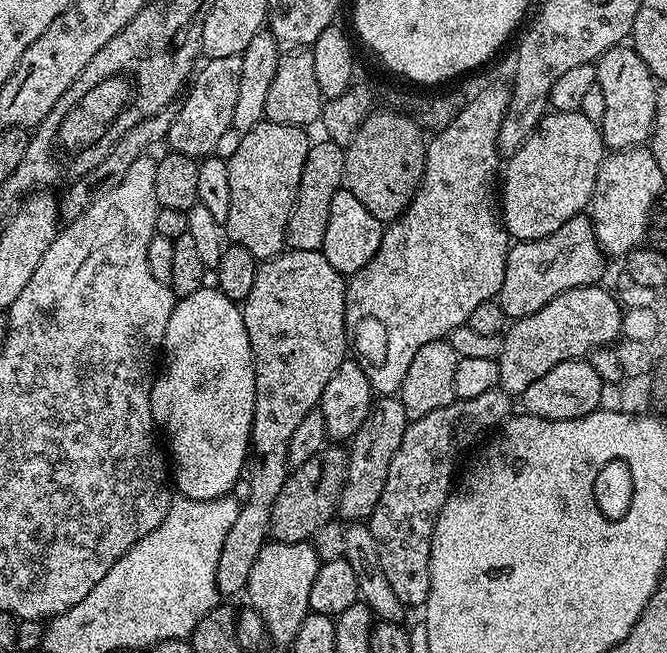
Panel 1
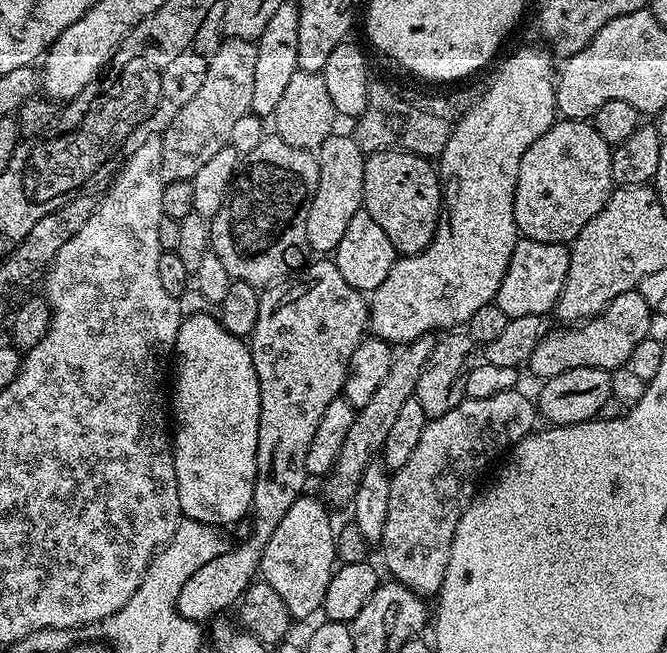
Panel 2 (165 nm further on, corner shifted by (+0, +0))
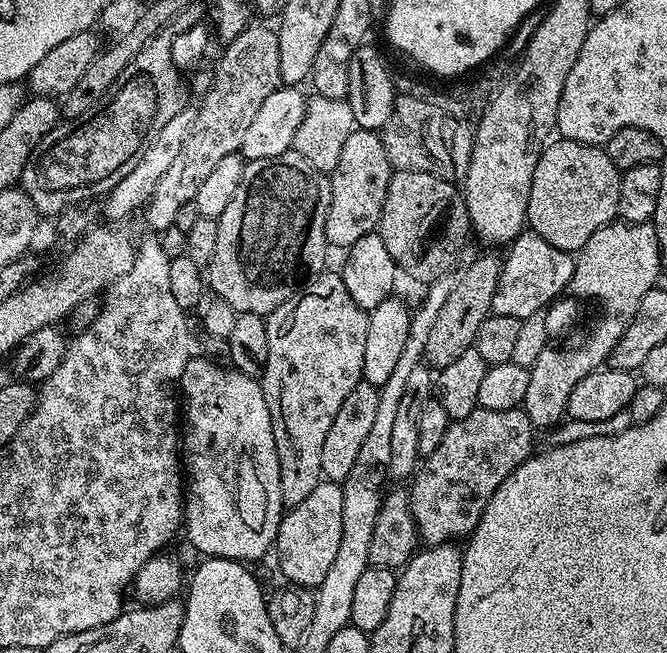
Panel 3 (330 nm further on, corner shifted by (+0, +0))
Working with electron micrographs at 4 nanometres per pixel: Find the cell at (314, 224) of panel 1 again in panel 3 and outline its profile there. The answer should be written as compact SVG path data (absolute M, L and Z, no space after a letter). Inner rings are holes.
M356 127L342 146L342 154L338 157L338 166L330 173L332 193L330 194L330 210L326 214L324 233L333 249L347 250L354 242L358 242L358 238L377 231L382 206L386 202L386 190L393 171L390 158L386 158L386 146L382 142L380 132L371 128Z

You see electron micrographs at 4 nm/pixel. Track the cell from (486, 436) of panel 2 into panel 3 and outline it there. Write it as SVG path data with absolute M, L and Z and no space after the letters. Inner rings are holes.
M477 406L466 418L451 421L446 438L434 454L423 457L412 484L412 517L417 537L435 546L472 535L494 490L519 464L533 455L534 429L523 407L514 410L486 410Z

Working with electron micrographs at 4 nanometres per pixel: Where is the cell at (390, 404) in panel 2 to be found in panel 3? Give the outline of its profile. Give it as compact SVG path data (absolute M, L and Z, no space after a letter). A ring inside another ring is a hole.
M499 255L480 256L457 278L456 285L448 288L448 297L442 311L434 326L430 326L430 334L426 337L423 359L429 369L439 370L450 366L450 362L456 361L475 345L478 326L482 326L484 319L492 312L492 299L494 290L498 290L501 263Z

